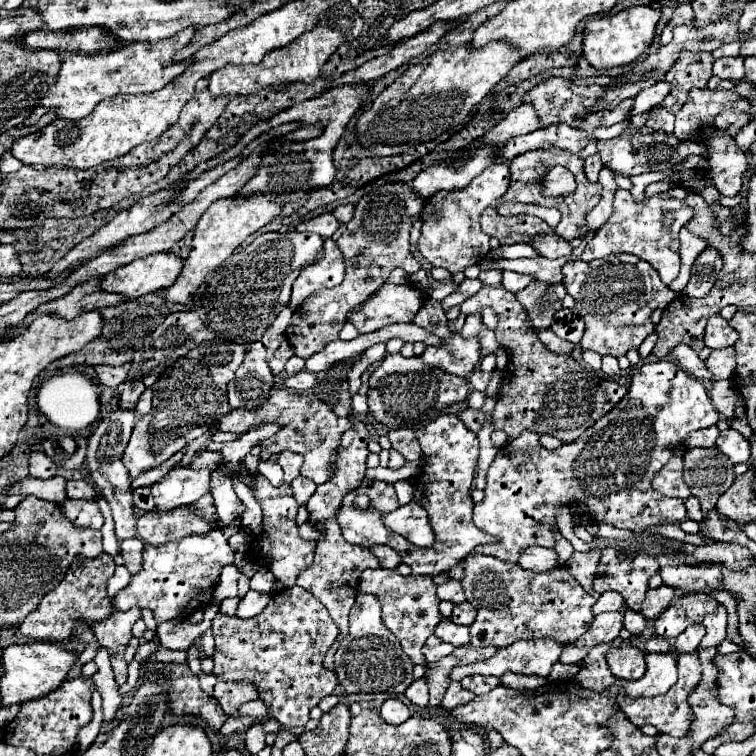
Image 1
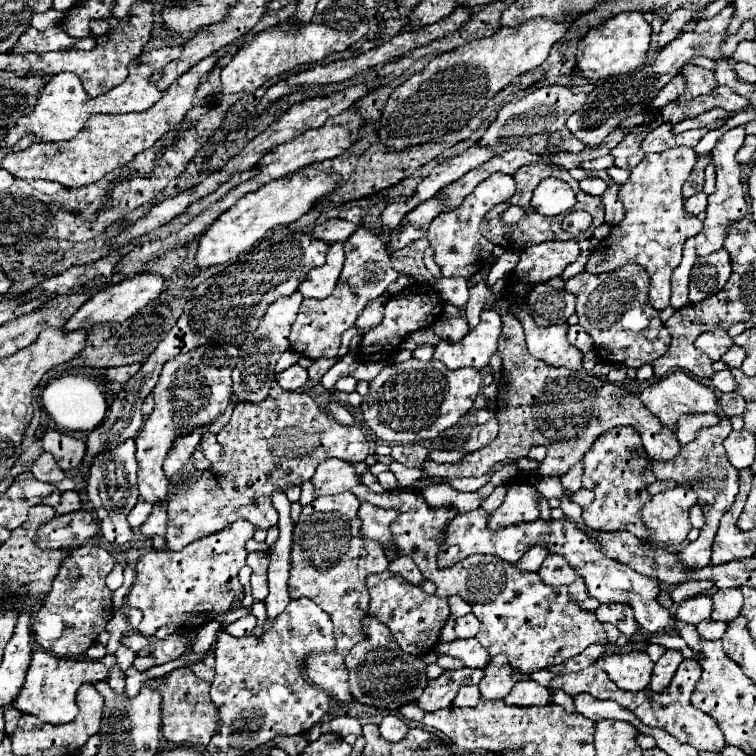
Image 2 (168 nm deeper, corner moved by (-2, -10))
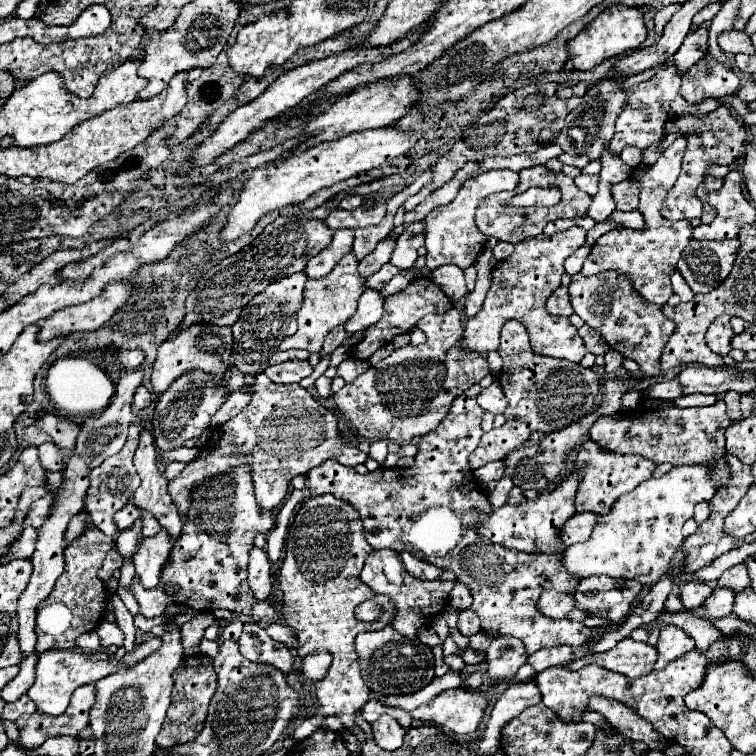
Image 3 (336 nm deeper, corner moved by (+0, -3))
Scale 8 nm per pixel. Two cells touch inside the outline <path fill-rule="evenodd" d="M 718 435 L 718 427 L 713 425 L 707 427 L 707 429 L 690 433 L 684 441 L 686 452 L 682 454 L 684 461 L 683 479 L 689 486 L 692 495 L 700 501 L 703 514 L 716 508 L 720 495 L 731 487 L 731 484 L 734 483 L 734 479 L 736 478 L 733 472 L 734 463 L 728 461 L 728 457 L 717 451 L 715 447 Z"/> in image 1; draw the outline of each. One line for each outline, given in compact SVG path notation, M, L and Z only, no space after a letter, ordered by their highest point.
M716 425L707 427L707 429L694 431L690 433L687 438L685 438L685 449L714 448L716 446L718 435L719 430Z
M716 447L686 450L682 458L683 479L700 501L703 514L714 510L720 495L734 483L734 463Z

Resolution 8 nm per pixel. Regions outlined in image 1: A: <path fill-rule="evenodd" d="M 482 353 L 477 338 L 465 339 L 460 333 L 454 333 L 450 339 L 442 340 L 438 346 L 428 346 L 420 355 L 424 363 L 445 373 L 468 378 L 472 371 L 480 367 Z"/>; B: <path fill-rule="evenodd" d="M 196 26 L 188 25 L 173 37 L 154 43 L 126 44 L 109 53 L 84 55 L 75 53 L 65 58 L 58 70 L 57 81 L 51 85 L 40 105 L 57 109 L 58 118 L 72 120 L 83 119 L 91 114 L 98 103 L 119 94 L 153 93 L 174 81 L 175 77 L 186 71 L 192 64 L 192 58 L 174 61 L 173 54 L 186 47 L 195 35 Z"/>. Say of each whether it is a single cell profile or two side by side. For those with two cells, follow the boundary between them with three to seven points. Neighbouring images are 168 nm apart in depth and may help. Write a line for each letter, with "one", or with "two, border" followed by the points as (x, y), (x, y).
A: one
B: one

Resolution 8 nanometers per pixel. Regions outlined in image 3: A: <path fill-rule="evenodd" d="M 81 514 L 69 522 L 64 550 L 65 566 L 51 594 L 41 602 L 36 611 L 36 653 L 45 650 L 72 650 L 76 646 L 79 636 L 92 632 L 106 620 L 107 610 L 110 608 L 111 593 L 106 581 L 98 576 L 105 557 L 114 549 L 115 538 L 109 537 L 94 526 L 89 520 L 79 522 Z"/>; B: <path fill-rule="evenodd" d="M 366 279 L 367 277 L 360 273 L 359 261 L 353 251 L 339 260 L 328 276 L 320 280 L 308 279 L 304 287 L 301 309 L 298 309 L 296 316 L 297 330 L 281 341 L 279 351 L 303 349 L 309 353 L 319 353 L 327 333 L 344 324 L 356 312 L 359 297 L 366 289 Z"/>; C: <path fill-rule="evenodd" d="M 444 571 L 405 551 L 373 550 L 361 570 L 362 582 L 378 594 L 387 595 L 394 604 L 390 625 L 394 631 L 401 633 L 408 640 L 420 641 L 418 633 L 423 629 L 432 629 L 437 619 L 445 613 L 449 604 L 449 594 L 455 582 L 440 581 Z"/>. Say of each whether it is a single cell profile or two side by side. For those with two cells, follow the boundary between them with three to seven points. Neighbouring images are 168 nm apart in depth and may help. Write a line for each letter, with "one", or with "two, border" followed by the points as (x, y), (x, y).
A: two, border (89, 525), (78, 535), (66, 545)
B: one
C: two, border (400, 553), (399, 557), (404, 567), (413, 576), (426, 580), (437, 579)

